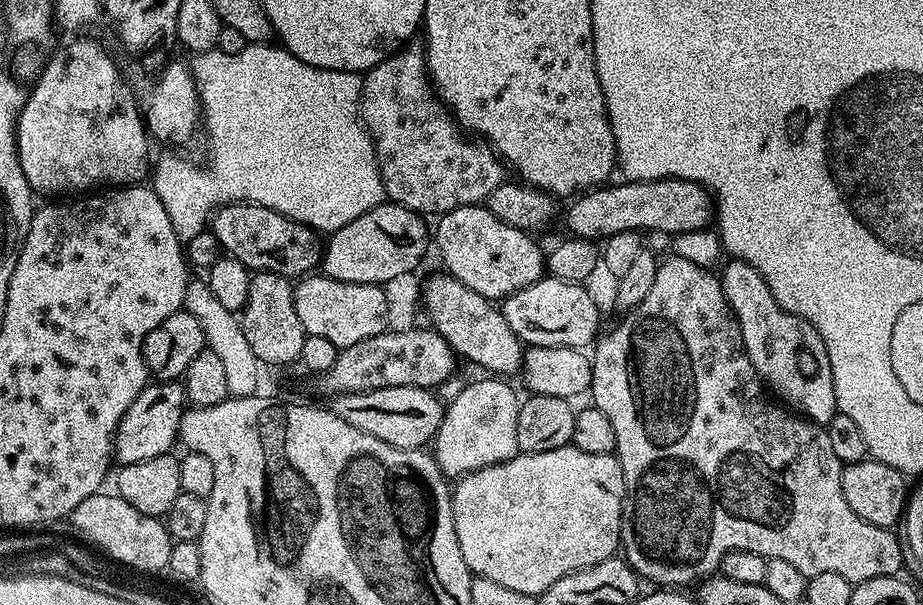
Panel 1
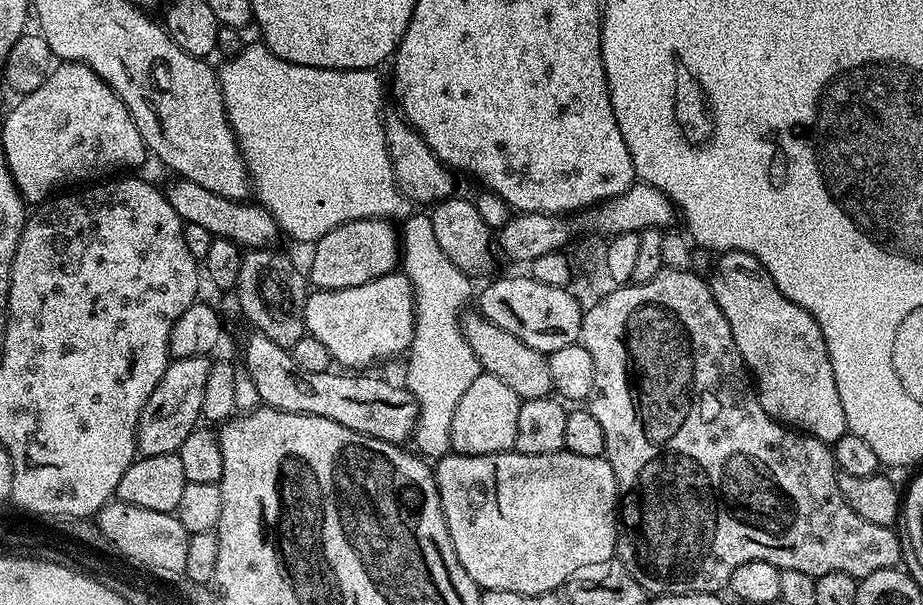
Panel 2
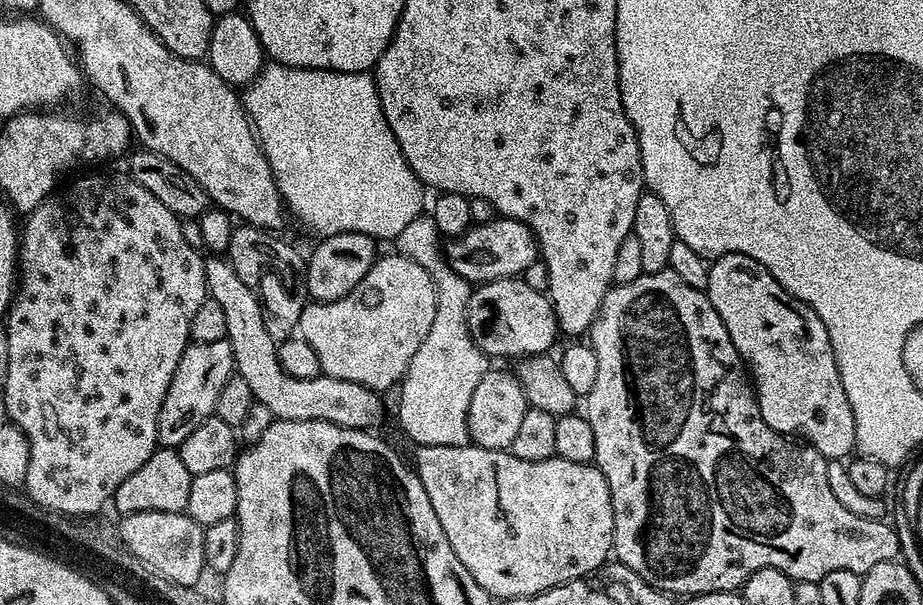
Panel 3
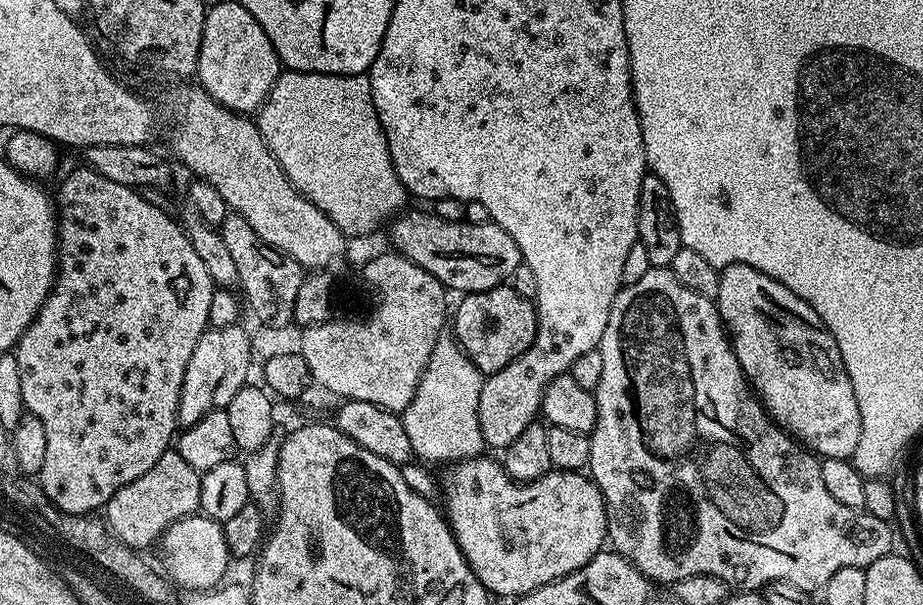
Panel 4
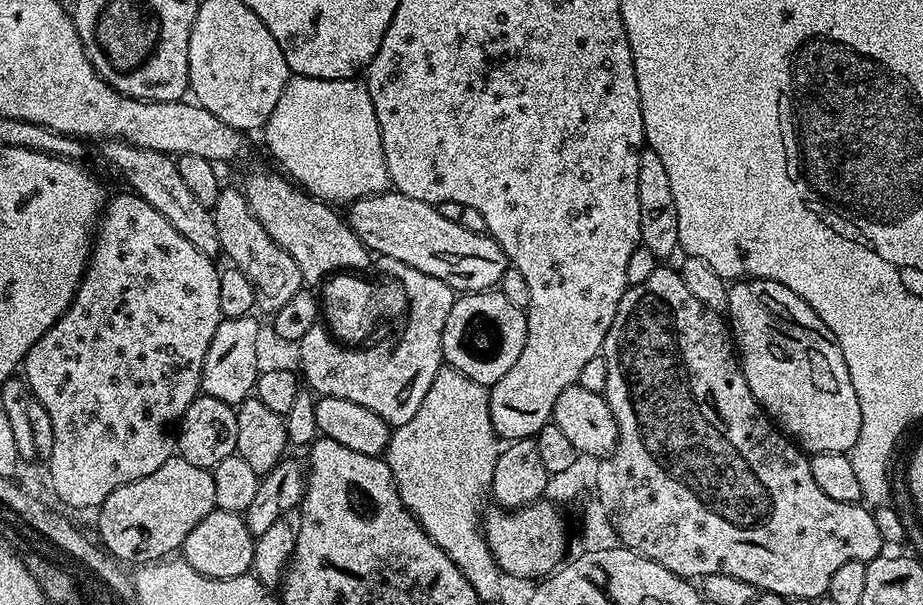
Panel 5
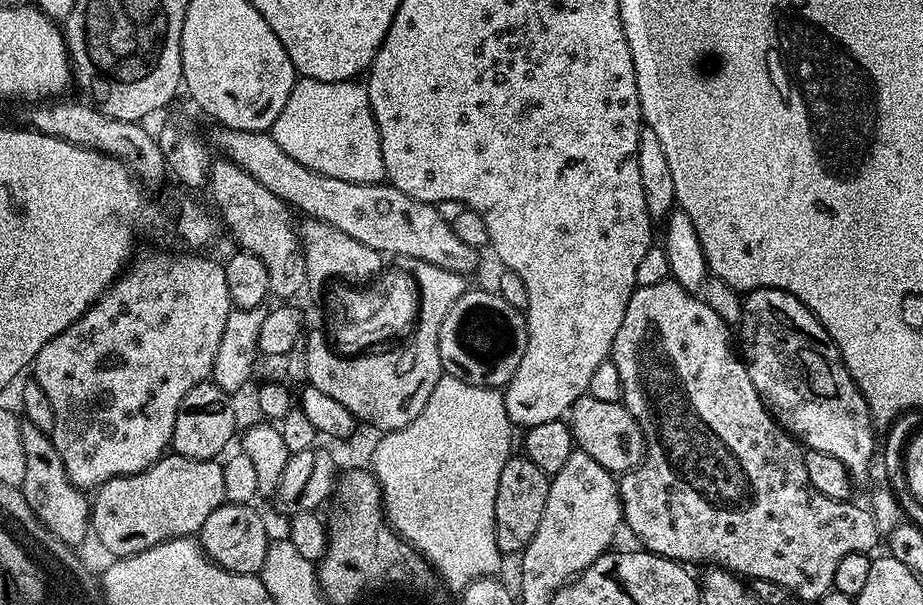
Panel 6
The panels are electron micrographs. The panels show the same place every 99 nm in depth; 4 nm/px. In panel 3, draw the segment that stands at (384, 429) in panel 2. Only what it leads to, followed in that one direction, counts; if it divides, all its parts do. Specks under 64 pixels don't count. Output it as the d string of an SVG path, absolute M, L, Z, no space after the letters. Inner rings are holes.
M209 255L204 261L204 269L209 297L222 306L226 317L226 339L234 350L235 375L246 378L253 401L266 406L278 420L321 420L343 428L376 430L384 420L381 393L371 392L356 382L323 374L314 378L290 378L276 357L277 341L272 339L270 330L266 330L256 291L238 278L238 270L234 270L232 261L223 255Z

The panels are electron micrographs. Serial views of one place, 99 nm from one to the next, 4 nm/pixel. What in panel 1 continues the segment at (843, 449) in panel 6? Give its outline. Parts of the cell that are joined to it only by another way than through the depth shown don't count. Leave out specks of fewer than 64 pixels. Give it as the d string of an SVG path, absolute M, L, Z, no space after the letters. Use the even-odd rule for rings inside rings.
M735 258L727 262L729 264L725 266L724 272L719 273L720 285L724 291L725 302L732 307L732 313L736 316L744 349L754 370L771 391L773 388L781 396L779 399L789 409L795 410L814 424L828 425L838 415L838 409L834 394L834 378L830 370L830 358L826 354L826 346L822 338L816 333L812 324L806 323L800 316L790 314L782 306L778 306L776 299L768 293L763 278L750 265Z

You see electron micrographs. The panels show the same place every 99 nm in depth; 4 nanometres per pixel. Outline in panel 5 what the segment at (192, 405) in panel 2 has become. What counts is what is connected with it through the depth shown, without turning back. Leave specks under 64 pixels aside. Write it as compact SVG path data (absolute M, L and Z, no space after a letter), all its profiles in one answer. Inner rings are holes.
M255 315L239 316L229 320L221 319L214 338L210 338L210 350L206 350L206 362L202 362L200 392L210 398L239 406L253 395L256 378L262 371L260 356L256 353L256 343L260 340L260 324Z

